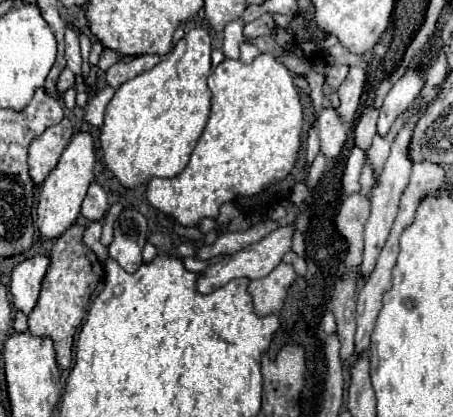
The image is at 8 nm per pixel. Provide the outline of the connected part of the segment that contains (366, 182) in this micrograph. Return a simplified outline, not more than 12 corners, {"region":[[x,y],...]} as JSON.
{"region":[[371,163],[363,165],[359,195],[369,197],[375,185]]}

